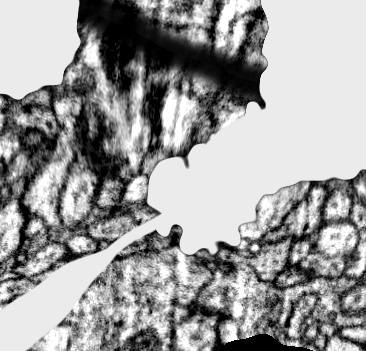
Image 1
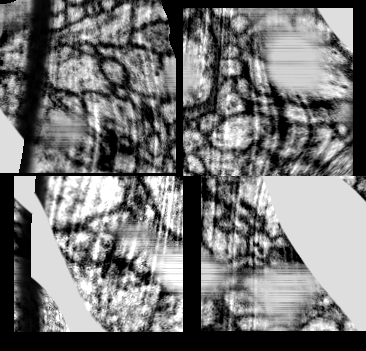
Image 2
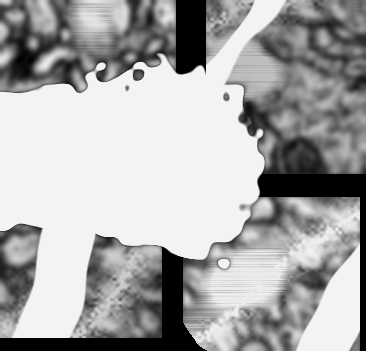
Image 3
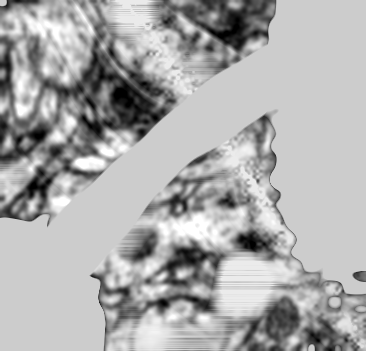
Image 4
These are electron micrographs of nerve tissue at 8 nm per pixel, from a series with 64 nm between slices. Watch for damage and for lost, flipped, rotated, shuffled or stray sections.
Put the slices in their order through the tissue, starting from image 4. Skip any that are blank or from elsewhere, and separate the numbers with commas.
4, 2, 3, 1

